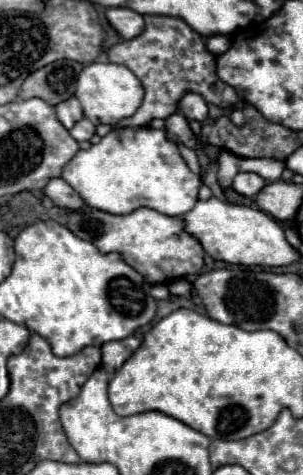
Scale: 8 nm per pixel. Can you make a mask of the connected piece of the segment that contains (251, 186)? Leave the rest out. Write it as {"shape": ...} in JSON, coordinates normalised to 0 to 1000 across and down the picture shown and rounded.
{"shape":[[[782,364],[769,377],[769,398],[815,415],[835,415],[842,406],[855,406],[868,389],[875,389],[875,377],[861,377],[842,364]]]}

